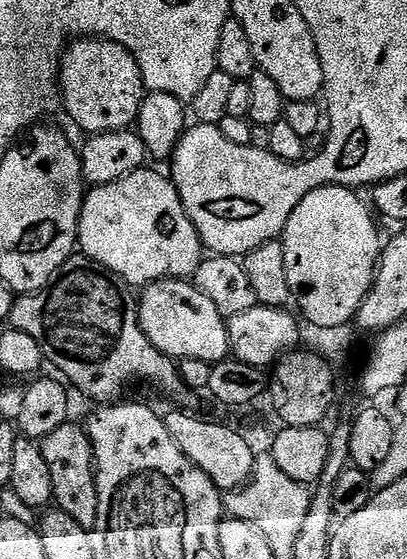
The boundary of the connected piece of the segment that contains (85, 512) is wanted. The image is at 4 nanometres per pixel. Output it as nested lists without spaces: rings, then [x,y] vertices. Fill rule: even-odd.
[[[68,421],[61,425],[61,429],[53,429],[49,437],[42,439],[41,446],[45,461],[49,464],[49,473],[53,473],[54,506],[73,517],[77,525],[94,528],[99,494],[95,488],[95,450],[91,447],[91,438],[86,430],[80,424],[78,427],[74,421]]]

